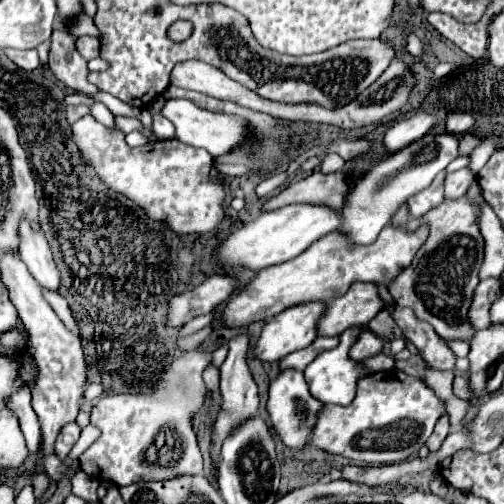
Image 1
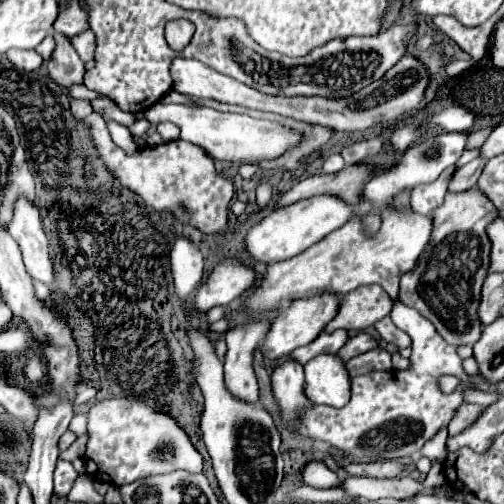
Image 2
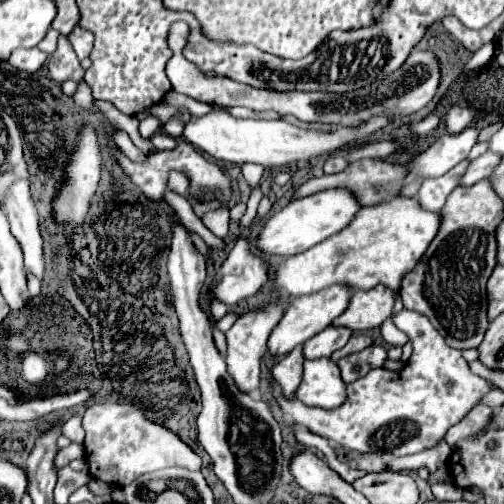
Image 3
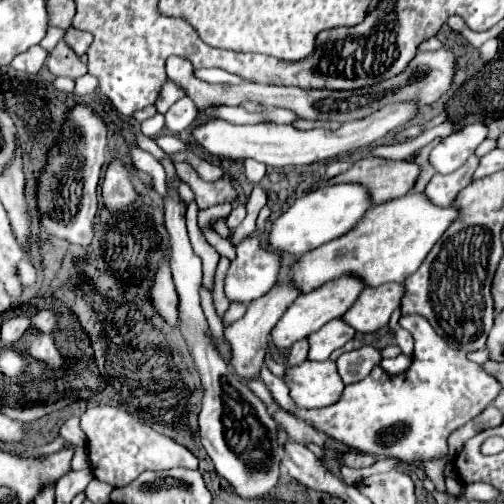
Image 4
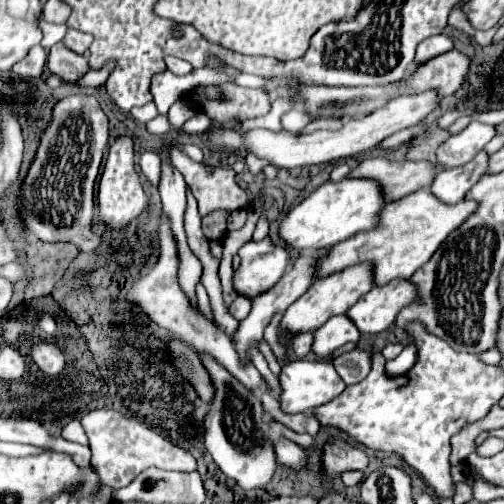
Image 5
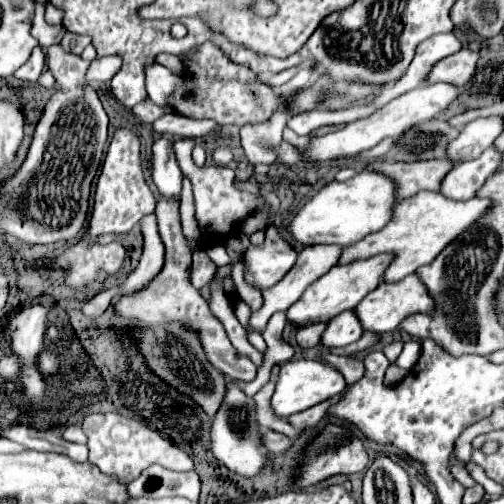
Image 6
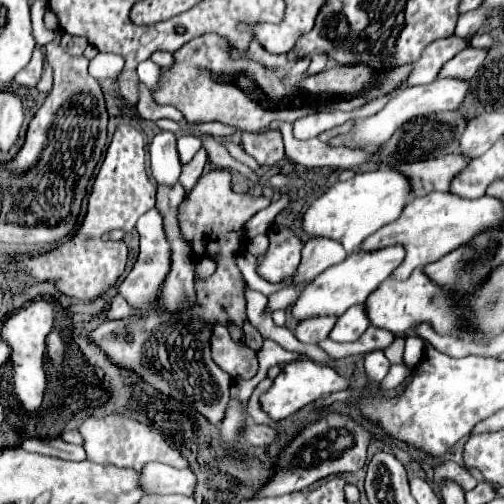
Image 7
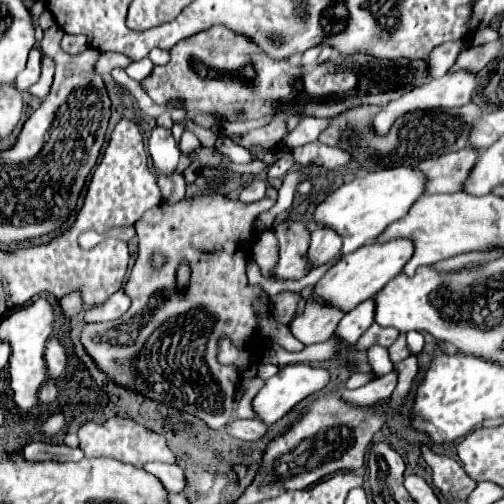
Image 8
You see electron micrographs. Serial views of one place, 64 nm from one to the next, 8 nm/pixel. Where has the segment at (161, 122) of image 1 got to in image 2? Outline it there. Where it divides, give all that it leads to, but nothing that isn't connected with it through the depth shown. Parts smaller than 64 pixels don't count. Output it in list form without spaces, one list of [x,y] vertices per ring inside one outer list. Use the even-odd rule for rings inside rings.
[[[162,122],[162,124],[158,124],[158,134],[166,142],[170,142],[170,140],[176,140],[180,136],[180,128],[176,124],[172,124],[172,122]]]

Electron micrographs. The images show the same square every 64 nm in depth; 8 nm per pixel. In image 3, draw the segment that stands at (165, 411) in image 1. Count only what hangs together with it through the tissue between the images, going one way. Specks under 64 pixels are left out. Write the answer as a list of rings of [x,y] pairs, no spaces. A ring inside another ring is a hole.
[[[92,404],[83,415],[82,426],[90,474],[112,486],[126,486],[146,472],[156,472],[168,466],[200,470],[202,460],[198,454],[194,454],[174,432],[150,422],[144,412],[132,404]]]

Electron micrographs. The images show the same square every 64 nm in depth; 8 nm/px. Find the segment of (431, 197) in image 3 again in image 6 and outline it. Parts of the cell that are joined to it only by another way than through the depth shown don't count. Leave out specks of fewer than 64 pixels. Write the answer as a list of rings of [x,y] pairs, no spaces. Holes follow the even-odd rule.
[[[492,146],[484,150],[480,158],[456,164],[456,168],[448,172],[448,178],[444,180],[440,192],[452,200],[474,198],[478,190],[484,186],[484,182],[500,170],[500,164],[502,164],[502,152],[498,152]]]

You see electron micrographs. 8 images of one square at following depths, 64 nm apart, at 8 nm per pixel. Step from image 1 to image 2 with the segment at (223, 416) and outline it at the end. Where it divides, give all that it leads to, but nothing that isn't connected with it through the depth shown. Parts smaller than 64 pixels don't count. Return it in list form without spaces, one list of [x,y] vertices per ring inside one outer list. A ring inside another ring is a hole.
[[[256,318],[234,326],[224,336],[228,344],[228,352],[224,356],[226,386],[234,396],[248,402],[258,402],[258,380],[252,362],[254,352],[264,344],[270,324],[272,322],[266,318]]]

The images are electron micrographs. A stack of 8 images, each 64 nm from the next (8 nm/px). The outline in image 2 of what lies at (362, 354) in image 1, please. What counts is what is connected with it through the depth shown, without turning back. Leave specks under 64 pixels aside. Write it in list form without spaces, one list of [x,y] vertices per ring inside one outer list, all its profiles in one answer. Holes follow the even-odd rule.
[[[359,332],[356,336],[348,339],[344,344],[344,348],[340,348],[340,352],[336,356],[340,356],[342,360],[350,360],[352,356],[358,356],[362,352],[368,352],[376,346],[376,340],[366,332]]]

